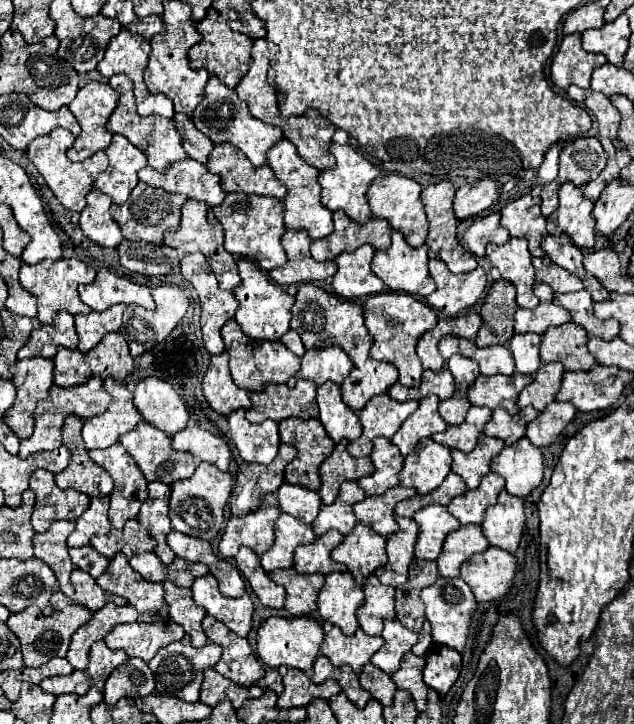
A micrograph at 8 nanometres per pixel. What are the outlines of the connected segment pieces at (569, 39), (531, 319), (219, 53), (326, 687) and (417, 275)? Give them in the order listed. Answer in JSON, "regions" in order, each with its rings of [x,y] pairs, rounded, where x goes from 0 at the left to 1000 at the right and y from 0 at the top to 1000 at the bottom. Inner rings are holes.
{"regions":[[[[902,46],[886,54],[880,73],[871,81],[868,109],[880,123],[896,123],[899,117],[931,123],[934,98],[953,87],[953,76],[921,70],[915,62],[915,46]]],[[[845,391],[842,407],[852,413],[845,427],[817,427],[814,430],[814,460],[849,460],[858,463],[864,452],[880,452],[902,443],[899,432],[880,421],[874,421],[874,402],[858,394]]],[[[331,12],[328,15],[328,23],[322,29],[315,29],[312,35],[312,43],[319,46],[319,57],[309,59],[297,79],[300,79],[300,93],[303,95],[325,95],[328,101],[338,101],[338,104],[350,104],[356,101],[356,106],[344,106],[356,120],[369,123],[372,115],[379,115],[379,109],[385,106],[385,101],[391,101],[391,93],[397,87],[397,76],[394,76],[394,68],[397,68],[397,54],[391,48],[382,48],[375,43],[366,43],[356,29],[347,26],[344,15],[341,12]]],[[[521,938],[521,941],[514,941],[514,943],[505,946],[505,965],[521,965],[524,960],[533,960],[536,954],[539,954],[536,946]]],[[[618,319],[618,338],[612,344],[593,347],[587,374],[618,402],[675,410],[688,396],[675,377],[675,341],[650,344],[628,319]]]]}

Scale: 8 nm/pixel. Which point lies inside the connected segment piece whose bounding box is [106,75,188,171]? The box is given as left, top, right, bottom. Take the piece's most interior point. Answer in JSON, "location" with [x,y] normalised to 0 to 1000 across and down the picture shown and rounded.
{"location":[246,189]}

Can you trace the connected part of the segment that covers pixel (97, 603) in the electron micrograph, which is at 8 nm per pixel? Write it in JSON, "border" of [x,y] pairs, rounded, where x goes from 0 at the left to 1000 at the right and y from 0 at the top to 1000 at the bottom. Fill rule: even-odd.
{"border":[[[117,786],[117,789],[114,789],[114,808],[117,808],[117,814],[120,814],[114,830],[117,830],[120,836],[139,838],[142,844],[155,844],[155,841],[161,841],[170,830],[177,830],[177,819],[164,816],[161,811],[155,811],[155,805],[151,805],[136,789]]]}

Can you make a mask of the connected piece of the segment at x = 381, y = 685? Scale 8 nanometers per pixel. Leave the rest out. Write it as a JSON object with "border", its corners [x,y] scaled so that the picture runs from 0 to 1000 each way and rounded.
{"border":[[[580,916],[571,930],[568,930],[568,946],[584,954],[584,960],[603,971],[603,974],[618,974],[621,968],[621,957],[625,957],[625,946],[618,943],[618,938],[599,927],[596,921],[590,921],[587,916]]]}

